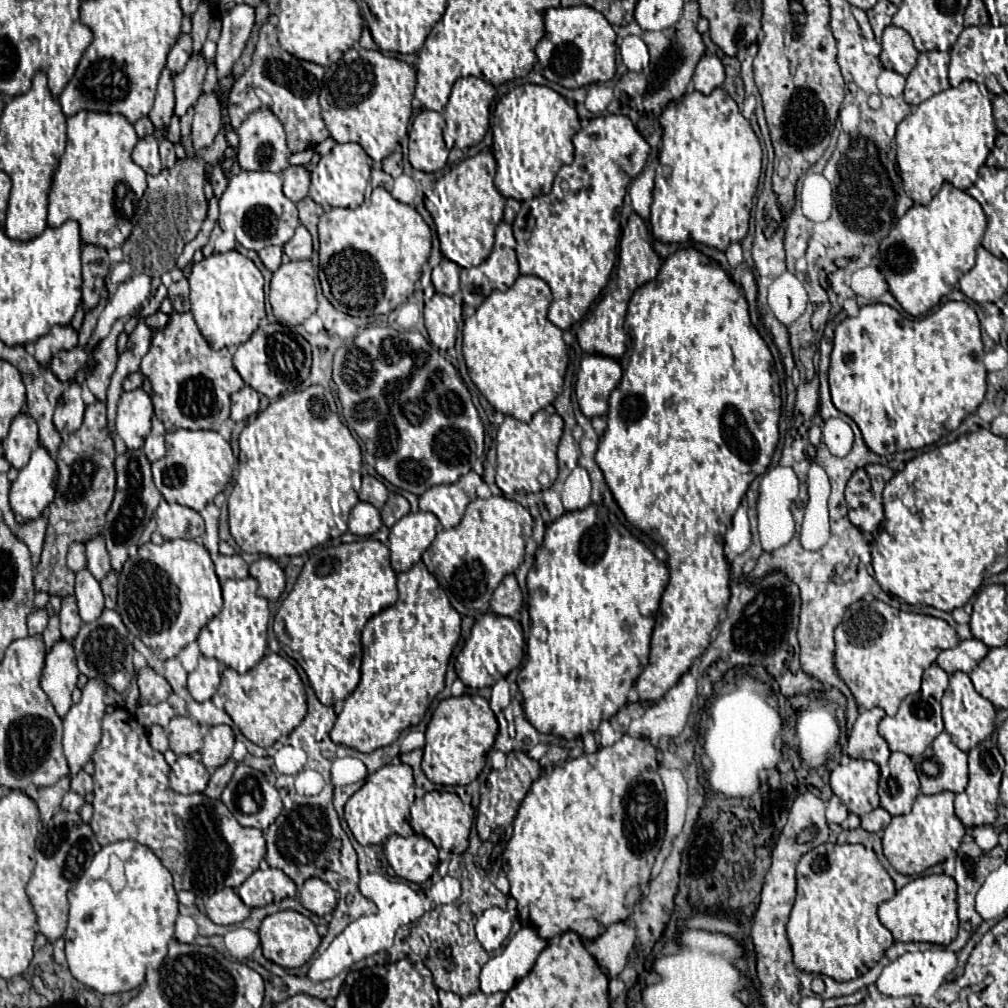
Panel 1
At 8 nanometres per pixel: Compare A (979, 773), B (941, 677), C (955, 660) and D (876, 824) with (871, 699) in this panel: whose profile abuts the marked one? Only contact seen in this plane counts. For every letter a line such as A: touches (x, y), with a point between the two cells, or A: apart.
A: apart
B: touches (923, 673)
C: touches (945, 649)
D: apart

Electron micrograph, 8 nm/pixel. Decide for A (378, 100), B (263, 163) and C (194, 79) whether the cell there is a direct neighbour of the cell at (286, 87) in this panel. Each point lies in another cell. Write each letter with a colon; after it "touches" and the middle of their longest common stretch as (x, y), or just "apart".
A: touches (320, 104)
B: touches (277, 118)
C: apart

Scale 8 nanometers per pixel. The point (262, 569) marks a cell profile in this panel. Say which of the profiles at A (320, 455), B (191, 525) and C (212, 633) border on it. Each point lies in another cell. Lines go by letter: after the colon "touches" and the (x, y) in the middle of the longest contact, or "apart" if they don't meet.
A: touches (269, 557)
B: apart
C: touches (257, 589)

